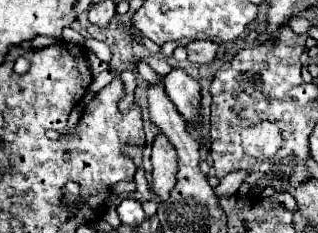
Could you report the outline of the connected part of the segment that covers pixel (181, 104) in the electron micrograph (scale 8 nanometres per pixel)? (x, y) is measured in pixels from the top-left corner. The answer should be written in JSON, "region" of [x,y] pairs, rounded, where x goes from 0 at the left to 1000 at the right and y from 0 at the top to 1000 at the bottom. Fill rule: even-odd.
{"region":[[[547,292],[516,326],[522,403],[585,515],[610,515],[629,472],[629,361],[579,300]]]}

